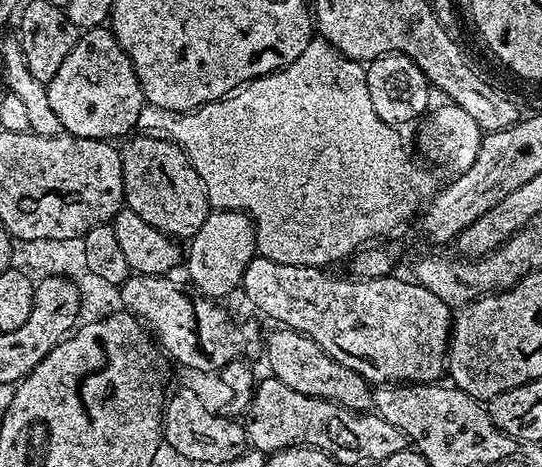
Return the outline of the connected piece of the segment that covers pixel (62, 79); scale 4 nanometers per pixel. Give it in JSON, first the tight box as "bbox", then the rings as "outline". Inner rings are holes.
{"bbox":[45,27,143,140],"outline":[[[104,27],[92,29],[90,40],[81,40],[52,69],[53,77],[47,80],[45,100],[58,125],[71,136],[92,140],[113,138],[132,116],[141,112],[143,97],[140,85],[132,75],[124,53],[112,33]],[[57,68],[57,69],[56,69]]]}

